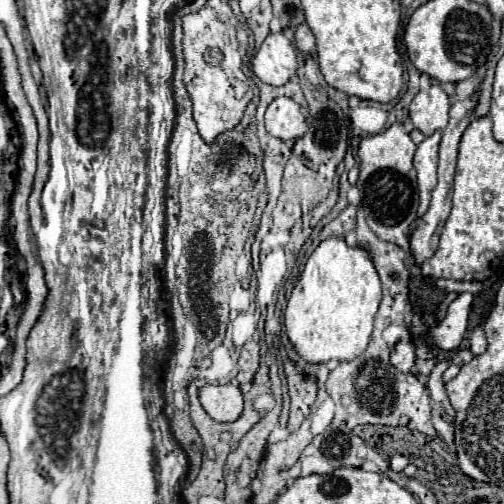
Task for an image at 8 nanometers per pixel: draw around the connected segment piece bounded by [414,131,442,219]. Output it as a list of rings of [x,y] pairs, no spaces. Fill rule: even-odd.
[[[440,131],[432,133],[426,137],[414,155],[414,167],[418,171],[418,191],[420,191],[420,207],[416,219],[420,219],[428,205],[430,205],[430,195],[436,187],[436,165],[438,165],[438,145],[440,145]]]

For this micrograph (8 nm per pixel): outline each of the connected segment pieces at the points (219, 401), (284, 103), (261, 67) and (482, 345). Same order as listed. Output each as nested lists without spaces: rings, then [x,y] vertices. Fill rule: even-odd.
[[[204,385],[200,389],[200,403],[214,421],[236,421],[242,413],[244,399],[238,385]]]
[[[276,97],[266,109],[266,131],[284,141],[296,141],[306,133],[306,117],[302,107],[290,97]]]
[[[270,33],[252,59],[252,71],[268,85],[284,85],[296,69],[296,49],[284,33]]]
[[[478,325],[478,327],[470,333],[470,349],[472,349],[474,355],[480,355],[480,353],[486,351],[486,345],[488,345],[488,341],[486,341],[484,329],[482,329],[482,325]]]

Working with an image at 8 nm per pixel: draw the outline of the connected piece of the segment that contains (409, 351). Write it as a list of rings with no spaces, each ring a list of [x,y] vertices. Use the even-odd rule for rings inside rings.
[[[398,341],[390,353],[390,363],[402,373],[410,373],[414,369],[414,361],[414,345],[410,341]]]

